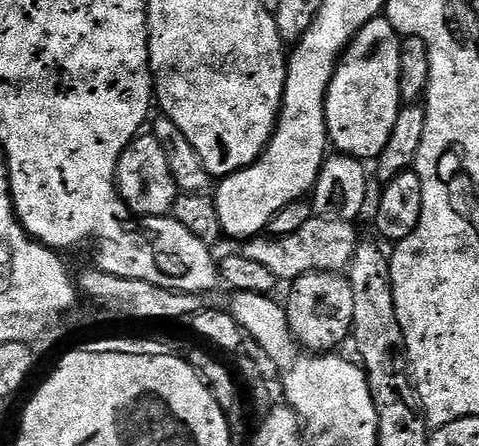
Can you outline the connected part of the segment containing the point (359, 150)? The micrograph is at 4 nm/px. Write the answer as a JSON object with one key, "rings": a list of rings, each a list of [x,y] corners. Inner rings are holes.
{"rings":[[[376,18],[369,21],[344,48],[325,98],[327,139],[336,153],[375,162],[385,150],[401,107],[400,43],[401,37],[393,25],[385,18]]]}

